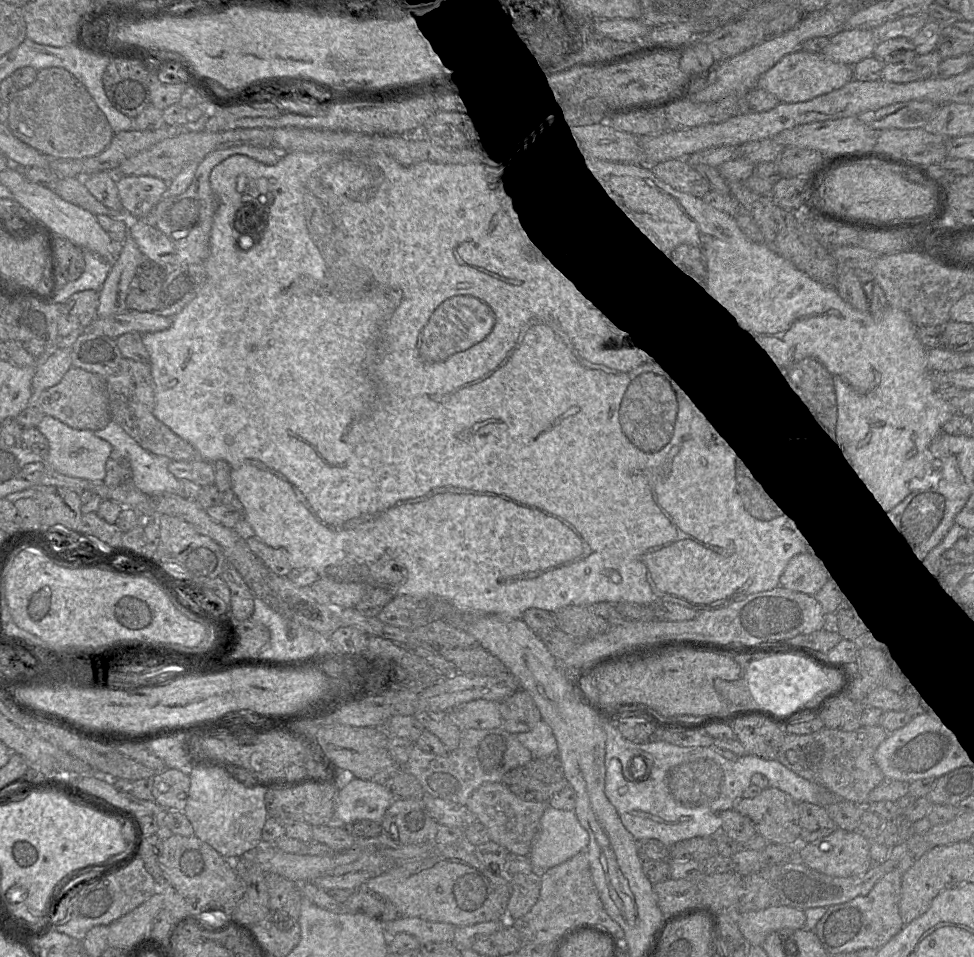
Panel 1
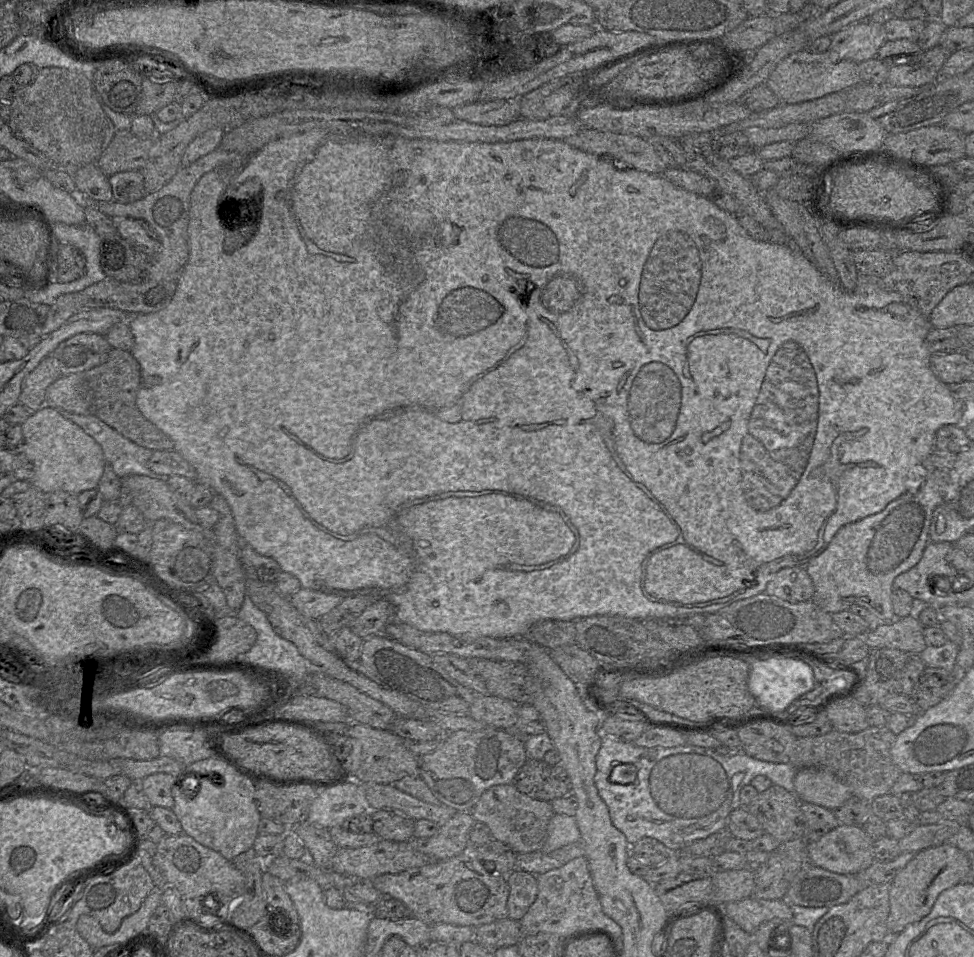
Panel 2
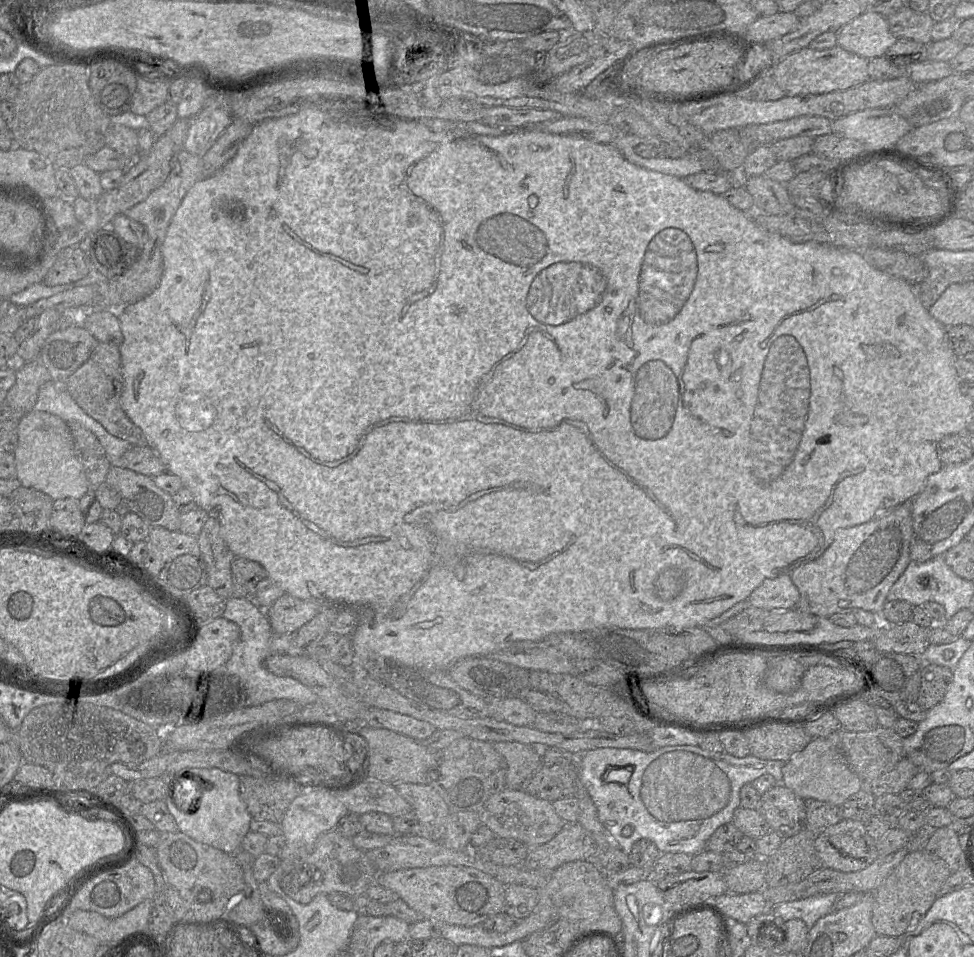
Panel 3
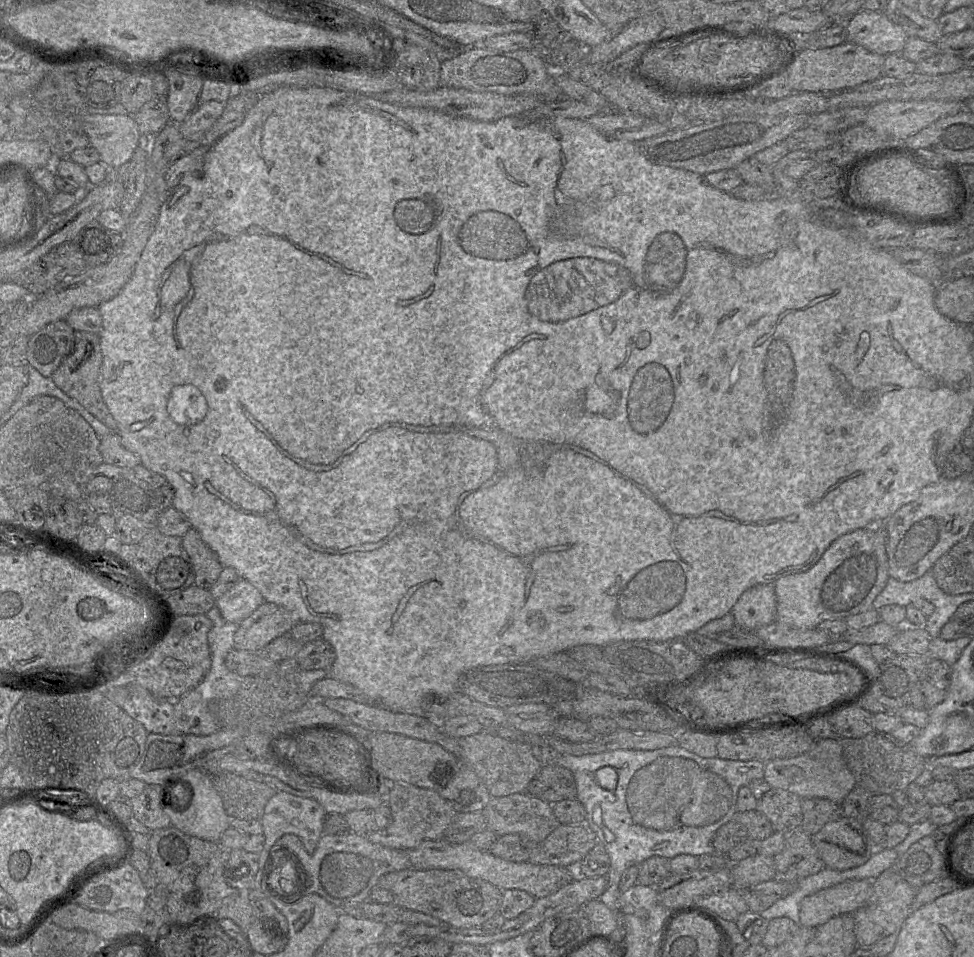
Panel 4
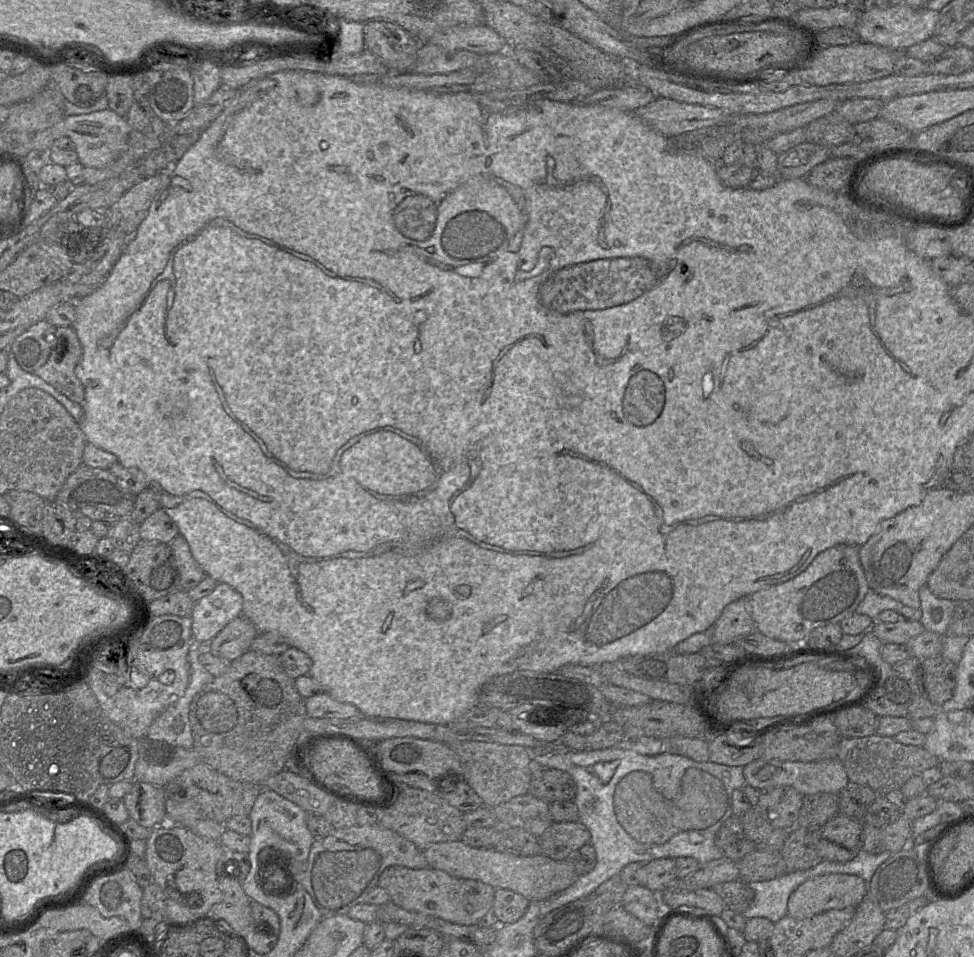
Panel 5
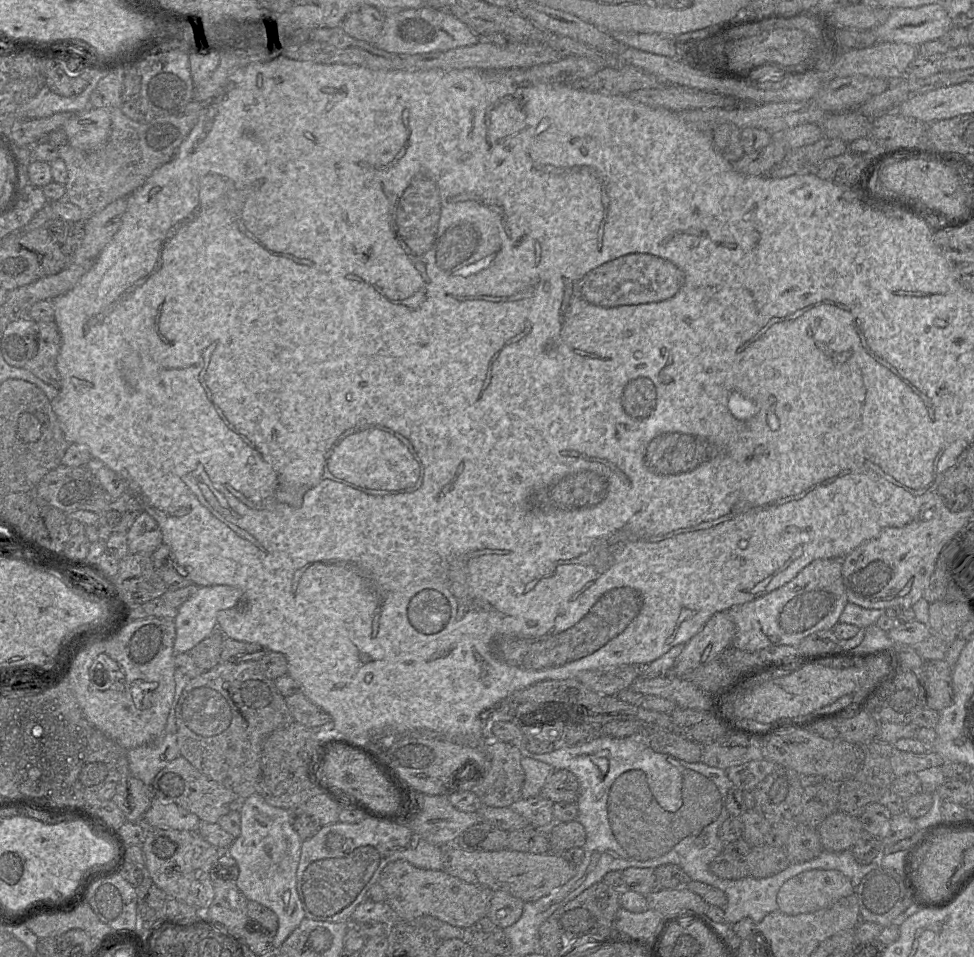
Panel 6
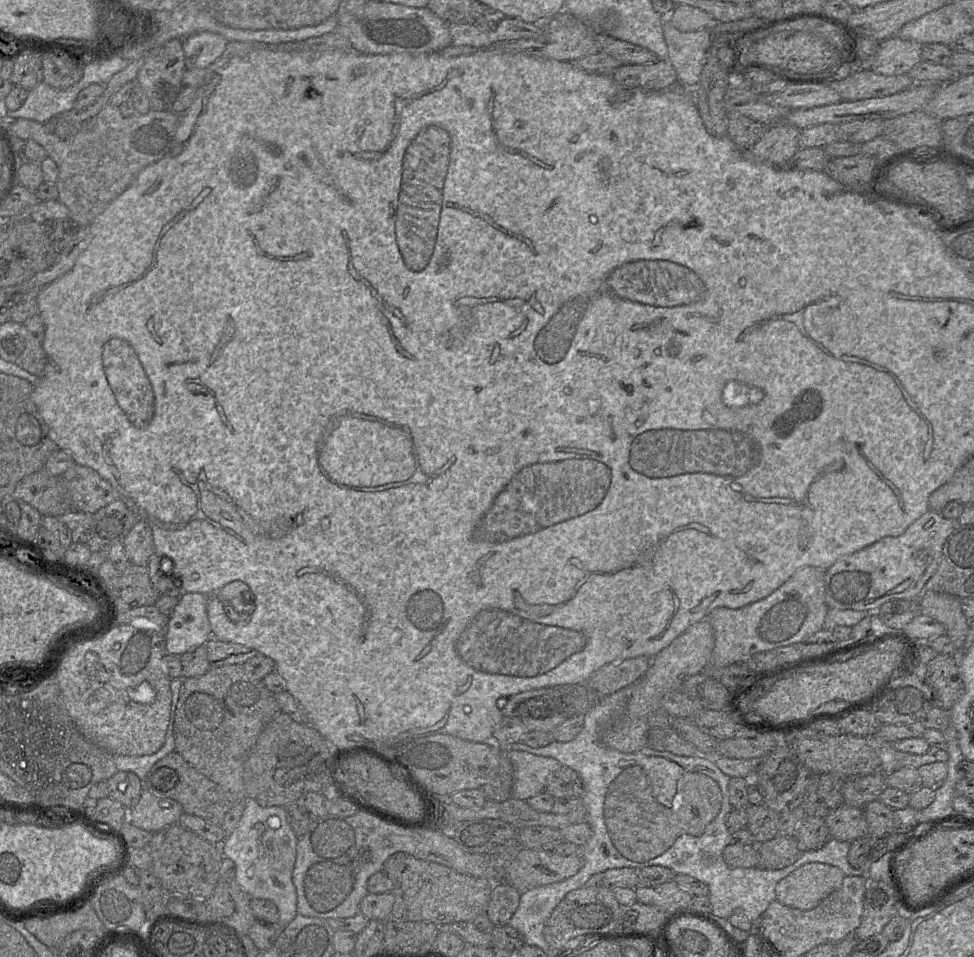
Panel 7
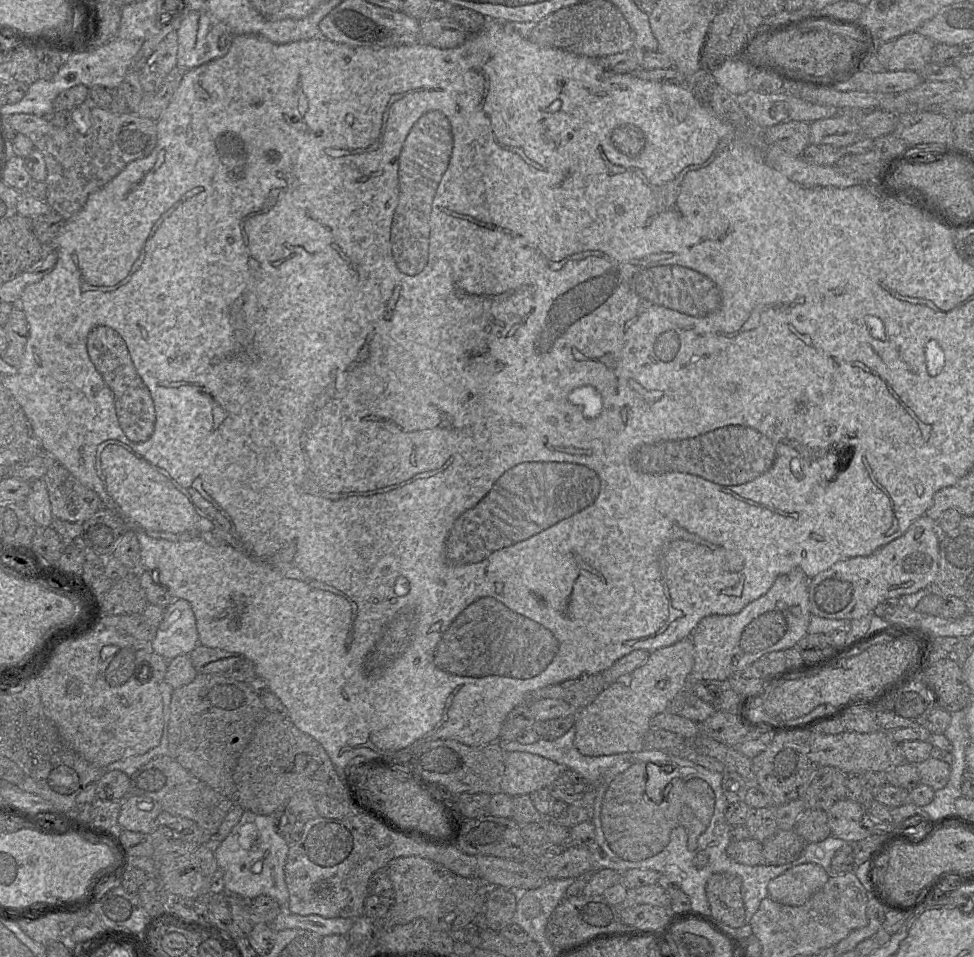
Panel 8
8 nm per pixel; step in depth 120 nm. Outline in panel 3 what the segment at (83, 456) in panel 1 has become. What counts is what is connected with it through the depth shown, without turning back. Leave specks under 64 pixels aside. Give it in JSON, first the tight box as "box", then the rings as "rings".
{"box":[13,410,89,500],"rings":[[[31,410],[18,420],[17,433],[18,443],[13,456],[15,478],[21,486],[39,490],[52,500],[80,499],[89,492],[84,468],[67,422],[49,412]]]}

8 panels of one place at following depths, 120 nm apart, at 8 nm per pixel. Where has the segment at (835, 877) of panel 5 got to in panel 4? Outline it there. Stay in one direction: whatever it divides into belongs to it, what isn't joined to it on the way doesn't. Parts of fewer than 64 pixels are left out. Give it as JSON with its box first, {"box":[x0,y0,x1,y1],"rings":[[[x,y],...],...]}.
{"box":[799,880,871,928],"rings":[[[847,880],[805,897],[800,903],[799,923],[817,928],[830,919],[854,914],[871,895],[871,881]]]}

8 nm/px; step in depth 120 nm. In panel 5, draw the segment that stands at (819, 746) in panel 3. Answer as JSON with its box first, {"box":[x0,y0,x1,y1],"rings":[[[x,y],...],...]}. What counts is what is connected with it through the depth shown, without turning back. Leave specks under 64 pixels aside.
{"box":[743,758,849,795],"rings":[[[838,758],[815,762],[756,759],[743,767],[743,775],[747,785],[759,790],[787,785],[794,787],[803,795],[821,792],[838,794],[849,783],[846,770]]]}

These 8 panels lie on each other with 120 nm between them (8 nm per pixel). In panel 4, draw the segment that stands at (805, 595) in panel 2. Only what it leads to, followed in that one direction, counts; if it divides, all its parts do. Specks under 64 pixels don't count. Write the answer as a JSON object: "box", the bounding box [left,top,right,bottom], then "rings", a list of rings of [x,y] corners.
{"box":[730,583,776,631],"rings":[[[773,583],[757,584],[745,590],[730,611],[735,627],[754,631],[776,620],[776,595]]]}

